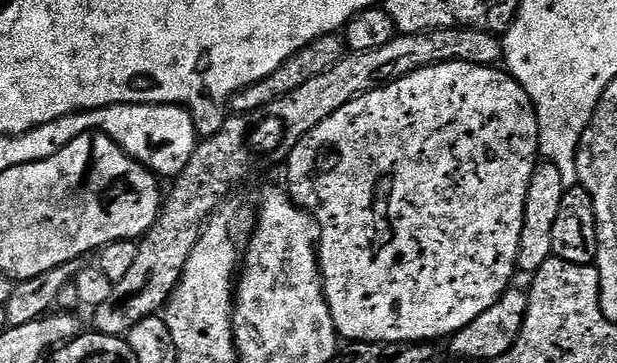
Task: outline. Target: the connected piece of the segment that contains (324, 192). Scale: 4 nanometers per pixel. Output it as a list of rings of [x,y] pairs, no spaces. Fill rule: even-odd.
[[[445,62],[439,66],[429,66],[423,70],[412,72],[403,78],[397,78],[394,82],[382,86],[378,90],[368,92],[364,96],[360,96],[356,100],[352,100],[348,104],[344,104],[344,108],[340,108],[340,112],[332,112],[332,116],[328,116],[328,120],[324,120],[316,128],[312,128],[312,132],[308,132],[296,144],[296,148],[292,148],[290,157],[286,159],[284,168],[288,170],[288,193],[294,199],[297,206],[302,207],[318,222],[318,265],[322,272],[322,287],[326,289],[326,303],[332,312],[332,320],[336,324],[339,335],[343,339],[350,338],[351,343],[355,342],[430,342],[434,338],[449,339],[460,328],[464,328],[468,324],[472,324],[472,320],[476,320],[476,316],[480,316],[480,312],[484,312],[488,308],[492,308],[492,304],[500,295],[505,294],[511,285],[510,277],[516,274],[518,264],[518,250],[520,248],[520,236],[522,235],[522,225],[524,224],[524,208],[526,207],[526,197],[528,196],[528,188],[530,181],[534,175],[534,167],[540,161],[540,151],[538,148],[538,117],[534,111],[532,100],[524,92],[524,88],[511,78],[505,69],[495,68],[492,66],[477,66],[476,64],[468,64],[467,62]]]

